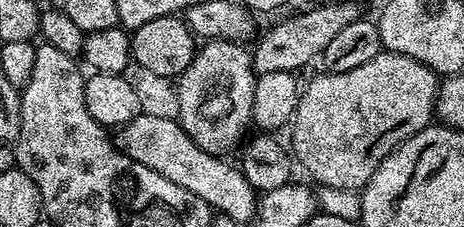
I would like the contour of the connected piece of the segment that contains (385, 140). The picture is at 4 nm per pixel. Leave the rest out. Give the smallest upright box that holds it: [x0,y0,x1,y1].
[290,51,438,190]

